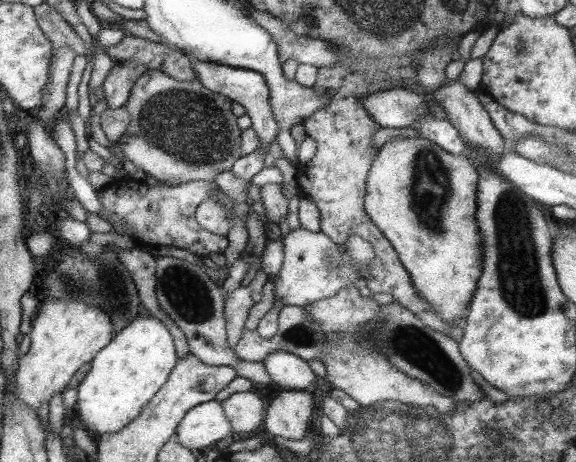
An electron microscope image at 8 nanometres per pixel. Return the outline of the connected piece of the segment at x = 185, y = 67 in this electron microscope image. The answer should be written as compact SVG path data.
M125 35L118 45L106 47L112 61L144 63L150 70L160 70L178 81L197 79L190 56L164 42Z

